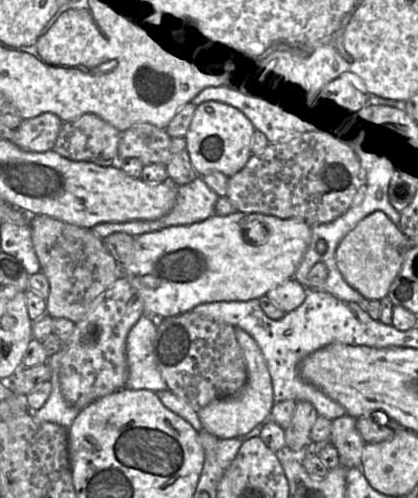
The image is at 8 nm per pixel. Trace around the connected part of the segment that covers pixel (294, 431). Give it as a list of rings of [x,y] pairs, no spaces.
[[[297,401],[289,426],[285,429],[286,446],[297,452],[311,442],[310,431],[318,418],[314,406],[308,401]]]

